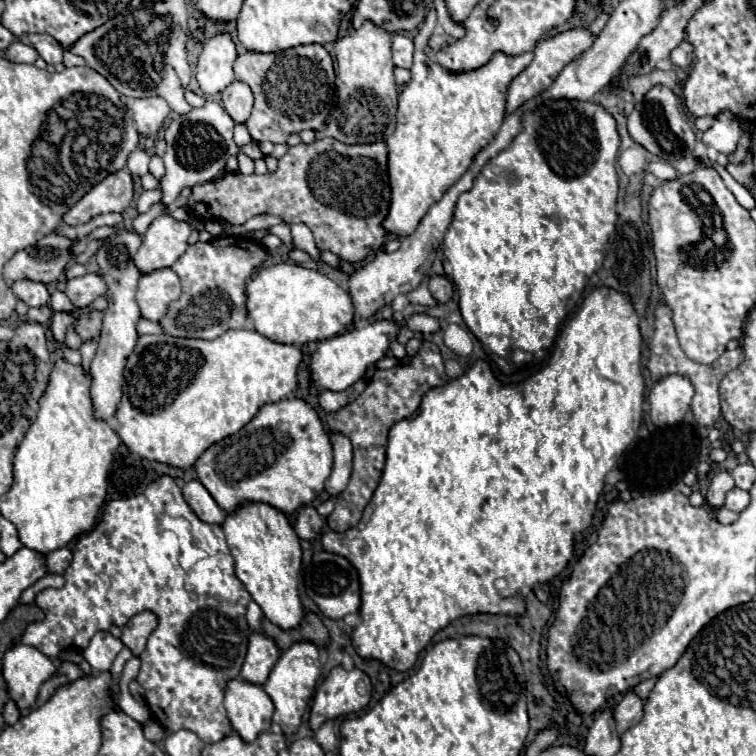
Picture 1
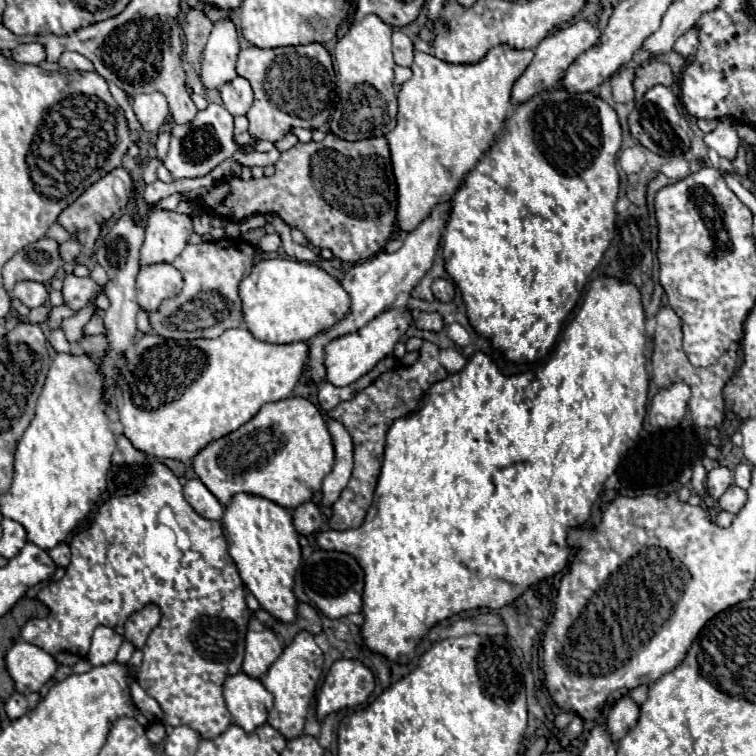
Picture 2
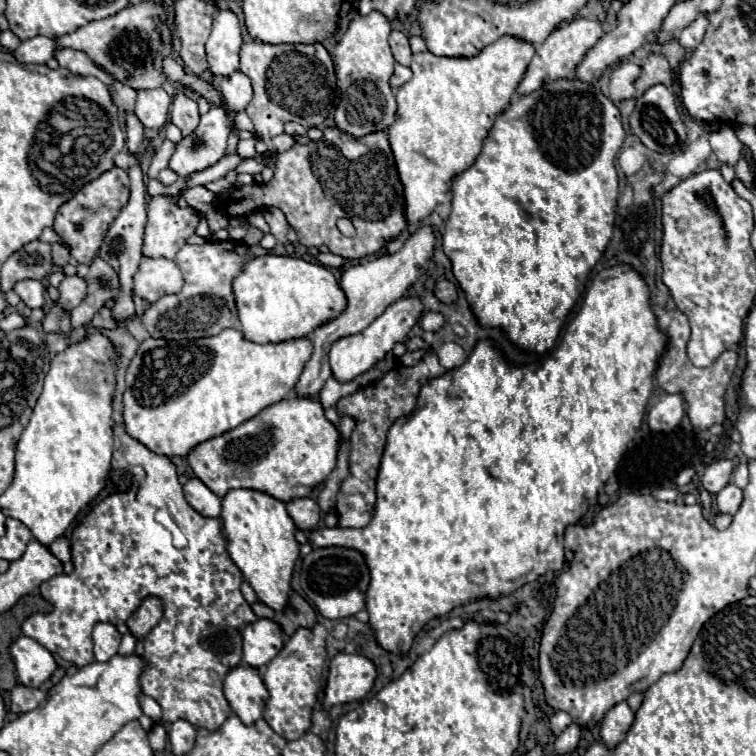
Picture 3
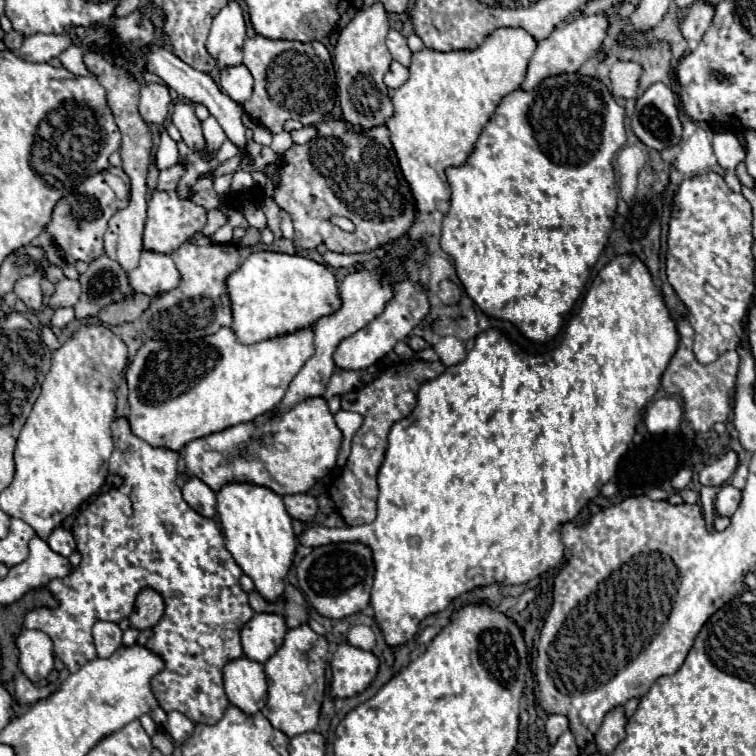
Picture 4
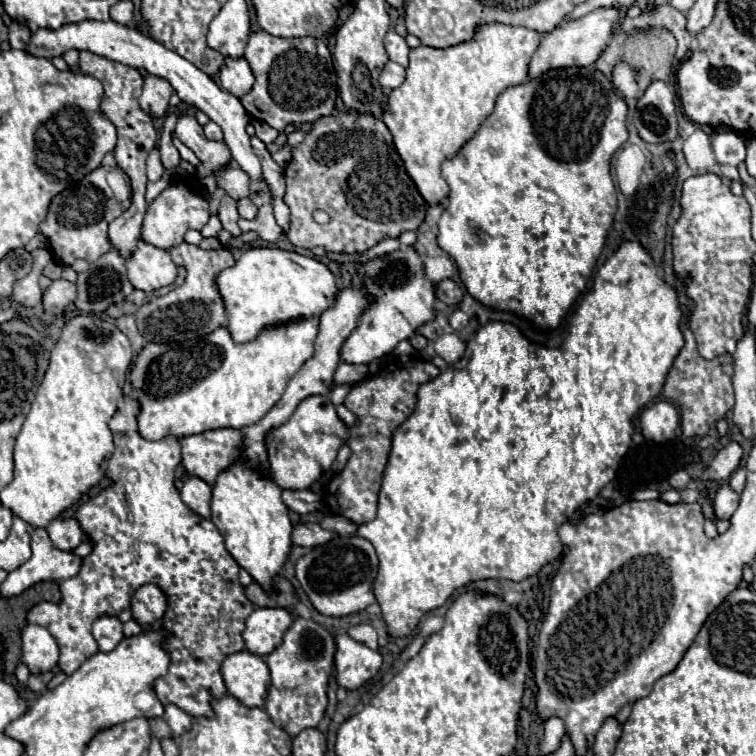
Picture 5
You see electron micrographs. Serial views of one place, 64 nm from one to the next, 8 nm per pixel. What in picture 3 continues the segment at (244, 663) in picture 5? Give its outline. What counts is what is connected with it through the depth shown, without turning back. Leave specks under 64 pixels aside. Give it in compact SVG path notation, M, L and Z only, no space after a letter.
M250 666L232 668L224 678L224 696L232 712L236 712L236 716L240 716L244 724L254 724L256 720L264 718L268 690L258 670Z

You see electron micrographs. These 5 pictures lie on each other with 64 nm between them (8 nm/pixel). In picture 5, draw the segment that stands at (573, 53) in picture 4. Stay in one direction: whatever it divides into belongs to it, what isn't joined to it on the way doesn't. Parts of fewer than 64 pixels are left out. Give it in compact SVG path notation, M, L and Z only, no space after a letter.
M600 8L600 10L594 10L578 20L562 22L552 32L548 32L540 38L540 46L530 60L528 78L538 78L544 72L556 70L556 68L574 68L574 66L582 68L582 66L594 64L596 58L604 52L604 48L612 36L612 28L614 28L616 20L618 20L616 8Z

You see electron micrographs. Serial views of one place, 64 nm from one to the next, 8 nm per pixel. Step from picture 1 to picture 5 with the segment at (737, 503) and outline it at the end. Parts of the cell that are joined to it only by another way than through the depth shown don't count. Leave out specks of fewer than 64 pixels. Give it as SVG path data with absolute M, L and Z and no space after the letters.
M722 482L716 496L714 496L714 514L716 514L716 518L730 518L736 510L736 502L738 502L736 492L730 488L728 482Z

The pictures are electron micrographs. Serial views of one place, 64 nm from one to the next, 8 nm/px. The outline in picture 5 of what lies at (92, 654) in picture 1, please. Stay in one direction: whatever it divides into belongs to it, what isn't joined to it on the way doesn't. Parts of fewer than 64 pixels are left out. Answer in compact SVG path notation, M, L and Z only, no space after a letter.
M102 616L92 624L92 634L98 642L100 652L112 652L112 648L116 648L116 644L120 644L124 638L122 622L114 616Z

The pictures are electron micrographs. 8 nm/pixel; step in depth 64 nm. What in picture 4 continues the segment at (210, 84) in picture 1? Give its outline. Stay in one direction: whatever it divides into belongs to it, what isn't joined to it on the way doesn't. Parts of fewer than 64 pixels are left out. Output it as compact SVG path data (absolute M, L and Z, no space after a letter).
M228 2L212 22L206 50L218 68L242 64L242 42L246 38L246 22L236 2Z

